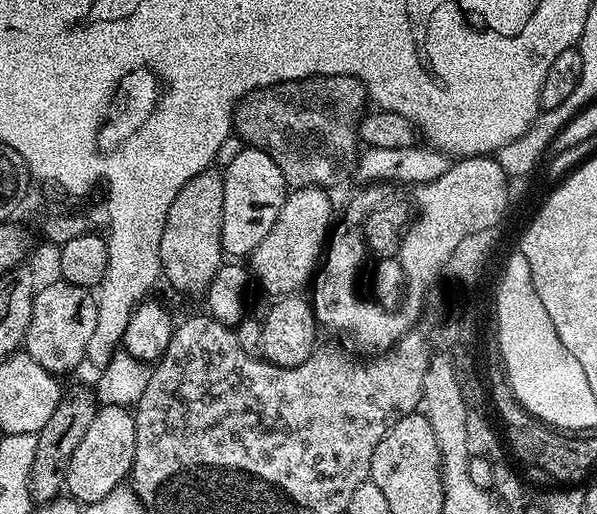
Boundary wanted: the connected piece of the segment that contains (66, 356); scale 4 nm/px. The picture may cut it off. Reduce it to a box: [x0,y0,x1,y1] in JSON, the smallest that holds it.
[23,278,98,374]

